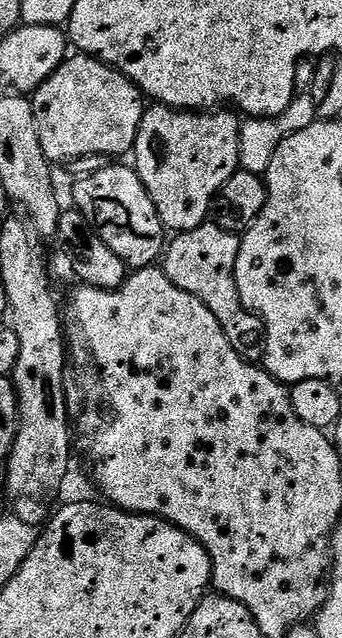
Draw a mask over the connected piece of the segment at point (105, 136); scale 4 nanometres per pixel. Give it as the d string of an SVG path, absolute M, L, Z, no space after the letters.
M72 54L65 59L63 64L58 66L58 70L54 70L54 74L50 74L50 78L46 78L46 82L42 82L42 86L31 93L32 113L34 114L34 126L38 126L38 142L42 146L42 154L46 154L46 158L53 165L63 165L74 158L82 158L90 154L106 154L113 158L124 158L124 155L131 153L136 146L138 138L138 126L142 122L146 111L146 97L143 92L137 88L134 82L130 82L115 68L111 68L109 64L103 64L101 60L96 60L92 56L83 54Z

